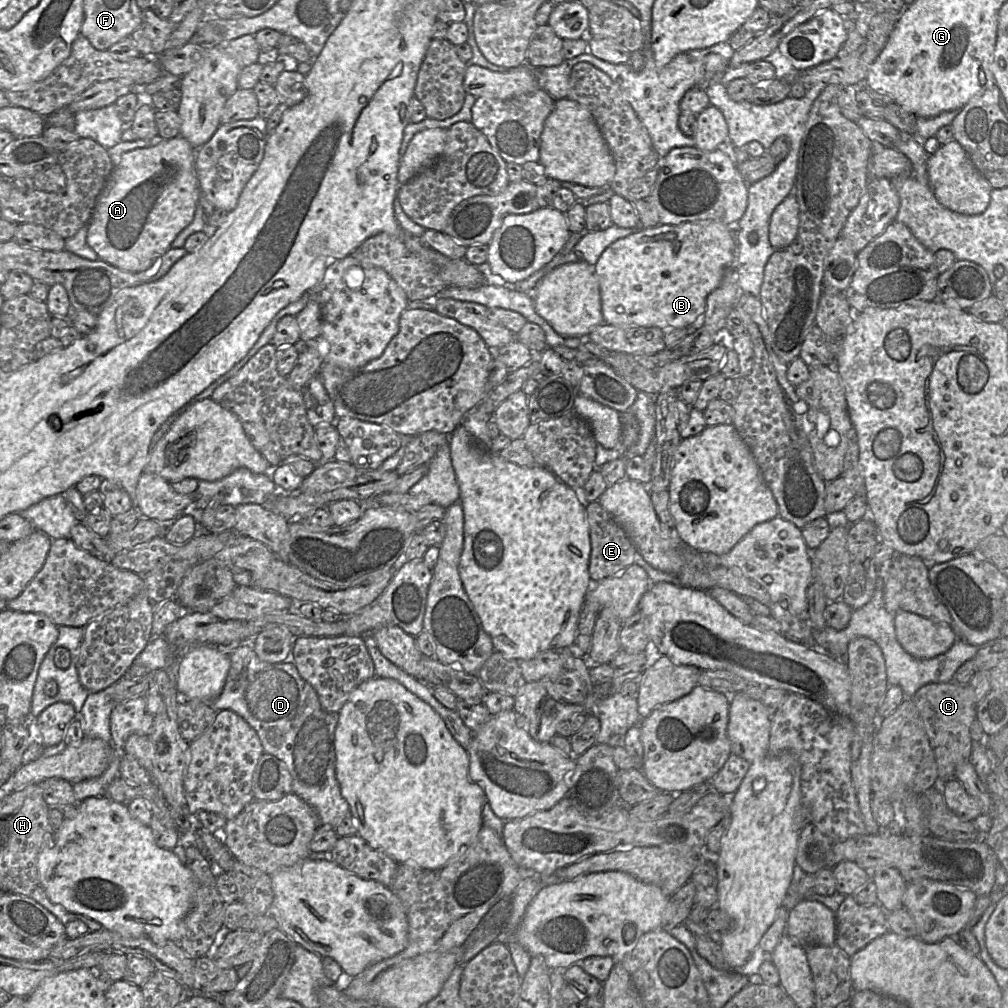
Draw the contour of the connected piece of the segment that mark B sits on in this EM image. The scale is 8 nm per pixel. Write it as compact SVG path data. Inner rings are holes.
M699 220L639 229L612 243L595 264L603 322L663 329L694 327L706 310L708 295L718 287L726 270L734 263L734 236L728 226L720 221Z

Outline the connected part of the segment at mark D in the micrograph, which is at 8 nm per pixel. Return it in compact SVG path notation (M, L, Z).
M251 642L226 649L230 657L230 668L220 695L210 705L216 711L231 710L241 716L257 733L265 753L283 761L292 777L292 793L295 793L318 813L321 825L336 828L350 815L350 807L343 798L335 772L334 736L338 713L322 709L315 689L298 673L291 661L269 663L256 655Z

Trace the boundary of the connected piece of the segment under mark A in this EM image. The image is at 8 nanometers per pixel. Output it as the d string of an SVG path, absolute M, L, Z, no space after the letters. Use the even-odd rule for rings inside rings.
M183 137L155 139L155 145L122 155L98 197L88 223L87 244L100 260L127 272L142 272L157 263L177 235L193 220L201 190L195 169L196 150Z

